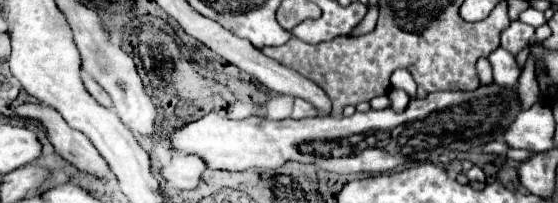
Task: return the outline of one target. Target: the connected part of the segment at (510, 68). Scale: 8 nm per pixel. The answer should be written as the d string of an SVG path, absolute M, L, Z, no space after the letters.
M498 47L494 53L490 53L488 61L492 65L492 77L494 77L496 85L500 85L500 87L512 87L512 85L518 83L520 67L516 65L514 55L510 55L506 49Z

